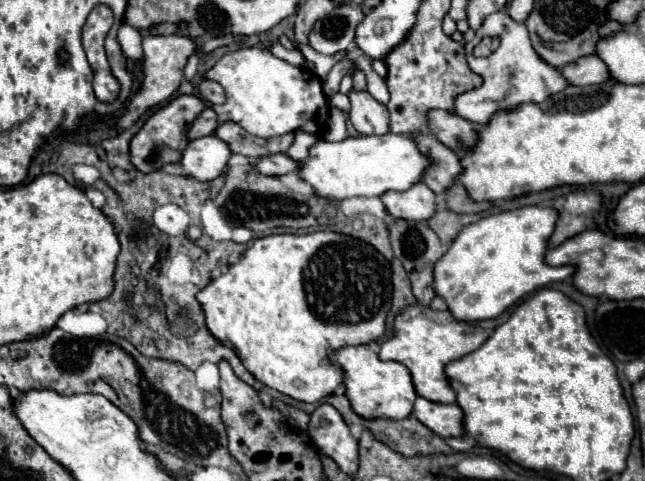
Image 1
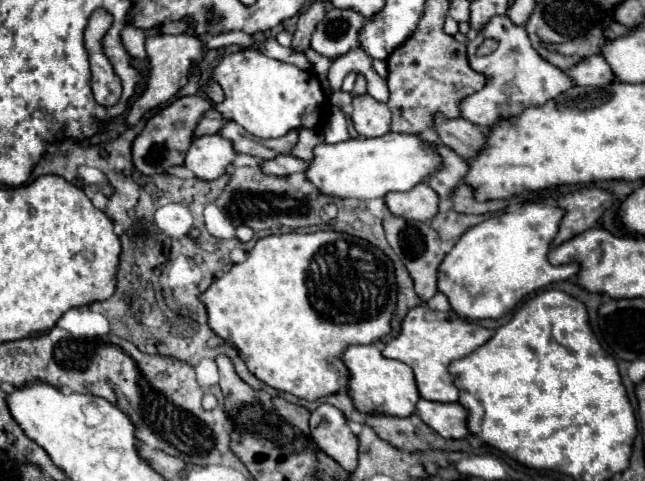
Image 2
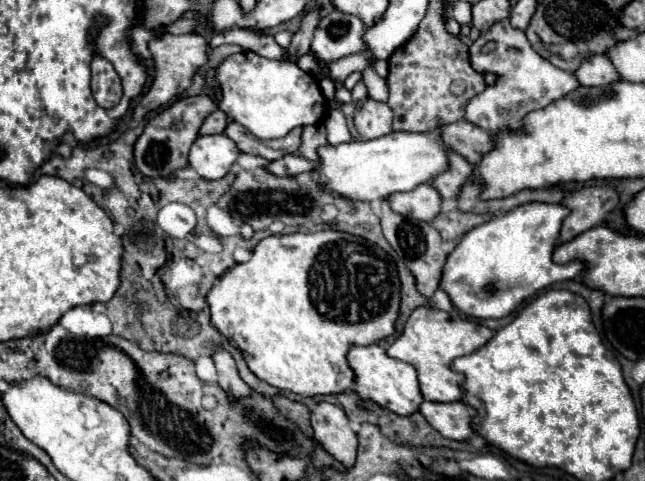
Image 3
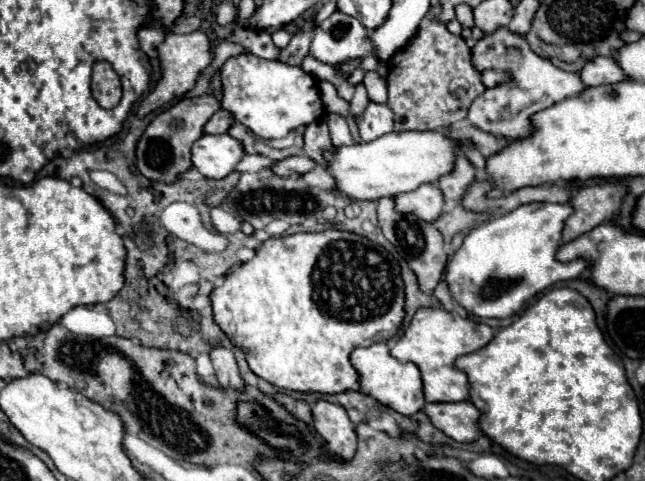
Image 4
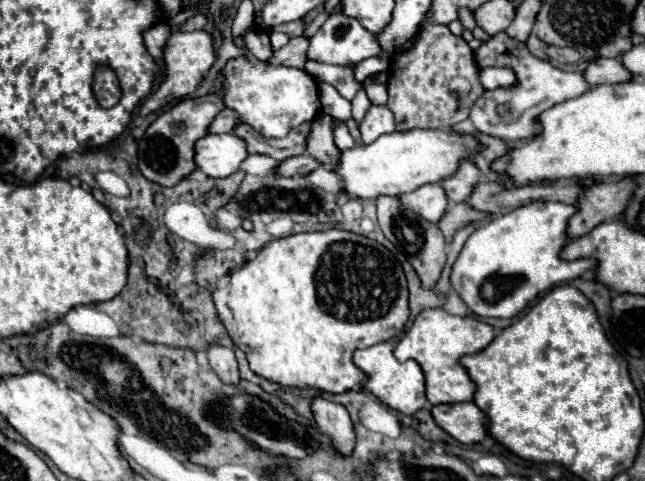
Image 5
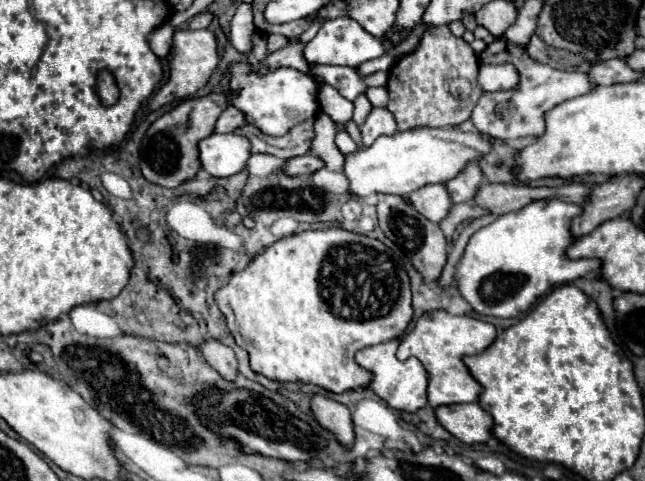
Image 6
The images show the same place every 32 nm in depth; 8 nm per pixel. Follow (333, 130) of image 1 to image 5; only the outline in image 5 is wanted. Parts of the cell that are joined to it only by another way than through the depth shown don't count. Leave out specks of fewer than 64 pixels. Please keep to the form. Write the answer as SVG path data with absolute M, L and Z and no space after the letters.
M338 122L334 124L334 144L340 150L350 150L350 148L356 146L354 140L352 140L352 136L350 136L350 132L348 132L348 128L344 124L338 124Z

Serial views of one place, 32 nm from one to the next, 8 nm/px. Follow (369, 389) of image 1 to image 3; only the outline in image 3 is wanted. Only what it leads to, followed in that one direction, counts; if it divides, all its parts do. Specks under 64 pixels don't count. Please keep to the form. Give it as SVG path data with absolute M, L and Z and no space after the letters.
M382 344L354 346L348 352L348 362L356 374L356 386L358 386L356 392L362 400L372 400L372 402L376 402L376 404L400 414L400 416L412 416L414 412L418 412L424 398L420 392L418 372L412 364L390 358Z

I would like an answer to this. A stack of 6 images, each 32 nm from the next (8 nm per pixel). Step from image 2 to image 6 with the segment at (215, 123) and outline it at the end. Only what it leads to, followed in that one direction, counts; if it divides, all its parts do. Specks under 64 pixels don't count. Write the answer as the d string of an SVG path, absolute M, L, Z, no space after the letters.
M230 106L230 108L226 108L222 112L222 116L220 116L218 124L216 124L216 132L236 132L244 124L248 124L244 112L238 110L238 108L234 108L234 106Z

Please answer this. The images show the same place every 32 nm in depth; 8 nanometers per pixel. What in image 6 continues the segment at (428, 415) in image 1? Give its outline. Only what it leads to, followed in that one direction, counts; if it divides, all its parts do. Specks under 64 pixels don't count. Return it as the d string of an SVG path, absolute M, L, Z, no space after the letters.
M452 404L436 410L440 424L466 444L482 444L492 436L492 416L480 404Z

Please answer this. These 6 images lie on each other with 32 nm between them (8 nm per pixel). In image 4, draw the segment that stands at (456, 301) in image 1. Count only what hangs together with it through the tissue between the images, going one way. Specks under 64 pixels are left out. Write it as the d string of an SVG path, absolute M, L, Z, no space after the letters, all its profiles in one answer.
M532 202L474 228L464 238L446 270L446 280L454 298L474 316L510 318L518 314L530 298L556 282L578 278L590 268L588 260L574 260L570 264L556 260L564 222L572 212L574 208L570 204Z

